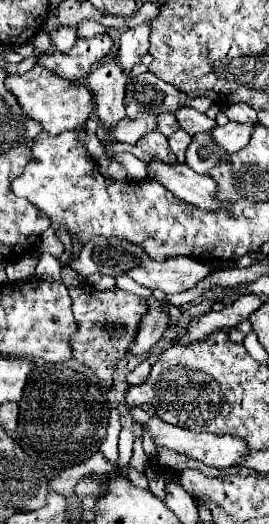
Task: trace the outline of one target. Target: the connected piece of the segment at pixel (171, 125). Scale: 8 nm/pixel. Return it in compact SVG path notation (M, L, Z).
M161 113L159 115L159 127L157 127L165 137L169 137L169 135L173 135L177 129L179 129L179 123L177 123L177 119L175 119L175 115L173 113Z

